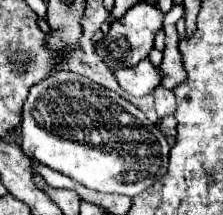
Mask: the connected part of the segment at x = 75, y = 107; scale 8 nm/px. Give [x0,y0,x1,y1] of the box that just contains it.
[20,70,170,198]

